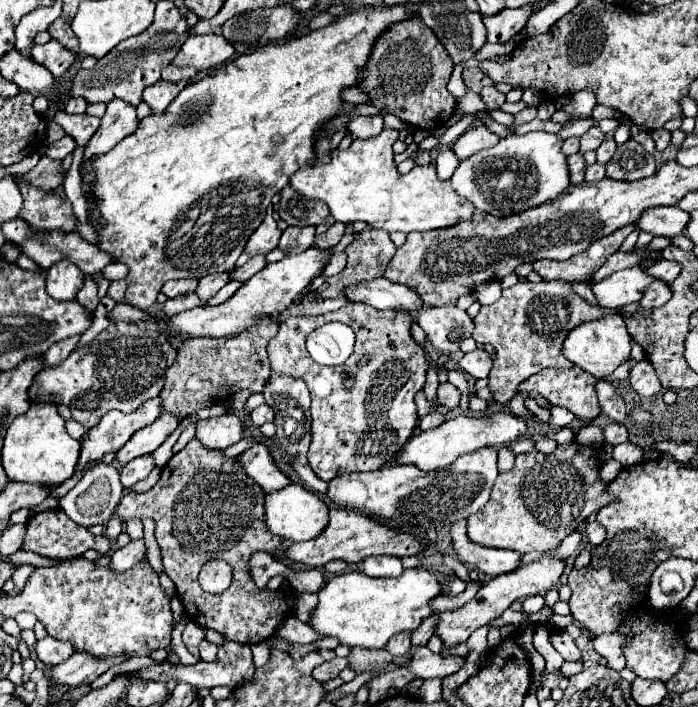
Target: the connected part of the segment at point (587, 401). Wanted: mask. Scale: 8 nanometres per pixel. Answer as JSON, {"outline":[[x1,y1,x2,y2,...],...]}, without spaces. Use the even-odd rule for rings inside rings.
{"outline":[[546,367,540,373,524,379,518,385,518,391,538,391,544,395,550,405,560,405,576,413,578,419,590,421,600,413,596,391,594,391,594,377,584,373,580,367,558,369]]}

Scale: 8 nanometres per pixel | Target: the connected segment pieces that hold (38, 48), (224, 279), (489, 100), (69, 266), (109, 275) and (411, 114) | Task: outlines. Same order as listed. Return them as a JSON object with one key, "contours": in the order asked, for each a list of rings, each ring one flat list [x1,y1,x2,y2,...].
{"contours":[[[50,39,44,45,34,45,30,53,32,53,32,61,48,67,54,77,60,77,74,61,74,53,64,49,56,39]],[[224,273,224,275,212,275,212,277,202,277,202,279,198,281,196,295,198,295,204,303,208,303,226,283,228,283,228,273]],[[488,87,488,89,484,89,484,91,480,93,480,97,482,97,482,101,486,103,488,111,500,109,500,107,506,103,506,95,500,93,496,87]],[[58,261,50,267,46,279,46,291,56,301,72,301,82,289,86,275,70,261]],[[110,263,110,265,106,265,106,267,100,271,100,275,102,275,104,279,108,279,108,281,124,279,126,273,128,273,128,267,126,267,124,263]],[[414,13,410,19,390,25,376,39,364,69,360,69,358,89,368,97,370,105,394,113,416,129,430,131,442,127,456,109,456,97,446,89,452,69,454,63,444,45,424,25,420,13]]]}

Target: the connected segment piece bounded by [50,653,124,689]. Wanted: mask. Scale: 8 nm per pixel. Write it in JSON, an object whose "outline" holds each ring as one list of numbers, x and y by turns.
{"outline":[[74,653,70,659,52,665,50,677,62,687,82,687,90,685,100,673,122,661,124,657,116,657,116,661,96,661,96,657,88,657,88,653]]}

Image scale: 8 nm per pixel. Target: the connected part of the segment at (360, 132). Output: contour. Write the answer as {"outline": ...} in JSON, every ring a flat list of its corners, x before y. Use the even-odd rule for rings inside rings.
{"outline":[[380,115,374,117,356,117,348,123,348,131,352,139,370,139,376,137,384,129,384,119]]}

